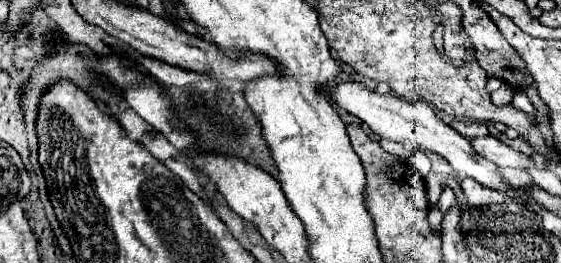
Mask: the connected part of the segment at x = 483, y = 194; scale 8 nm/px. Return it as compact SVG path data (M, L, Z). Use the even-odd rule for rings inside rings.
M465 177L461 181L465 199L469 207L485 207L485 205L501 205L507 199L507 193L495 193L495 189L487 189L485 185L479 185L475 181L471 181L471 177Z

